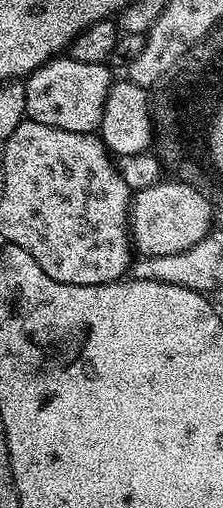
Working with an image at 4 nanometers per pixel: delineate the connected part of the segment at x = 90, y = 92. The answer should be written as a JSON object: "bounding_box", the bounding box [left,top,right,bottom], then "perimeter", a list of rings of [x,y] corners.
{"bounding_box":[25,56,114,133],"perimeter":[[[69,56],[50,59],[25,79],[26,118],[62,131],[95,133],[101,127],[104,104],[114,82],[109,71],[105,63],[86,64]]]}

